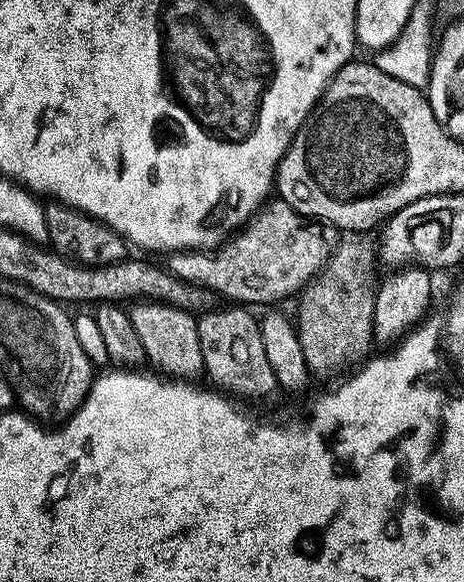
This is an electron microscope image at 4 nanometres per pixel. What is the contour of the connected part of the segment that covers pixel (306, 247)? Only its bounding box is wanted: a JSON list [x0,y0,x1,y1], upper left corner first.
[165,201,340,309]

